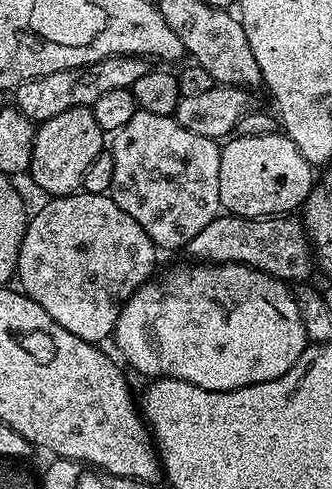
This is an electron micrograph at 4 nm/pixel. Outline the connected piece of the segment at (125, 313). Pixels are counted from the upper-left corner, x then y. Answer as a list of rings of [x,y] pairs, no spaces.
[[[204,263],[190,266],[194,267],[178,267],[175,271],[168,272],[162,287],[157,281],[151,281],[132,293],[132,297],[126,301],[126,304],[122,307],[122,312],[118,314],[118,320],[114,326],[112,343],[118,346],[119,353],[140,374],[150,375],[149,378],[151,380],[160,378],[179,379],[209,391],[235,391],[248,385],[272,381],[276,377],[288,373],[288,369],[292,369],[292,365],[300,357],[300,353],[304,353],[304,349],[308,345],[308,340],[304,333],[304,321],[300,321],[300,309],[294,300],[293,290],[283,280],[273,279],[271,275],[265,275],[262,271],[245,267],[239,263]]]

